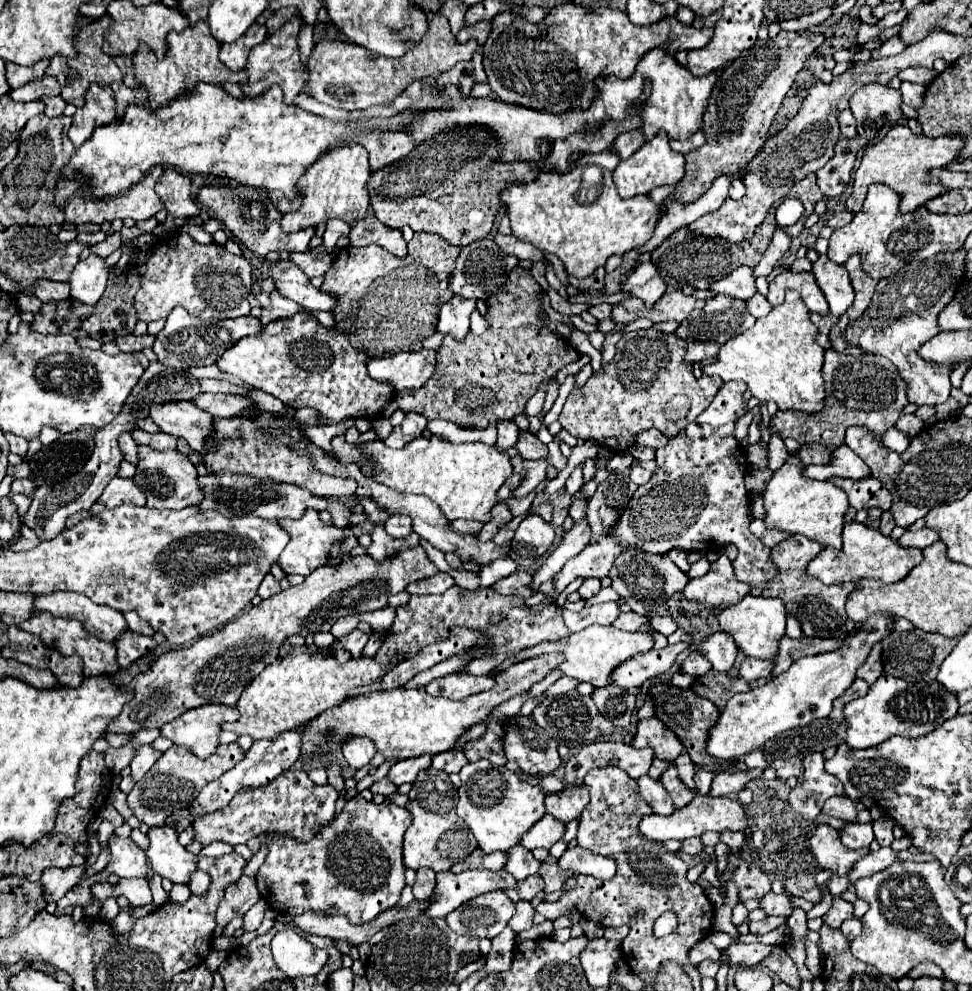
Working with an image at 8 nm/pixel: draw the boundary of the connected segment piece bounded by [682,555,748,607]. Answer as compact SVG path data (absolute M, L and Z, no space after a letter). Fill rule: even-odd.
M726 555L710 565L710 571L698 579L690 579L682 591L684 599L710 607L730 607L748 595L748 587L736 583L734 567Z

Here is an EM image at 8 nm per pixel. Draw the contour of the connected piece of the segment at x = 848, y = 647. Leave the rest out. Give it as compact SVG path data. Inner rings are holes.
M872 615L872 619L868 619L868 623L862 625L862 629L846 637L840 649L798 659L796 663L792 663L788 671L784 671L774 679L768 679L764 687L734 695L720 711L716 725L710 727L708 731L706 739L708 755L722 761L742 759L754 749L764 747L768 739L772 739L782 731L804 727L814 719L828 717L832 711L832 701L852 685L856 669L864 665L872 645L882 641L890 631L892 631L892 615Z

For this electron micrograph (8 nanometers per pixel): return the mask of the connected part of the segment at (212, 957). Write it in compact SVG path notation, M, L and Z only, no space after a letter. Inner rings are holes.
M212 951L210 955L208 955L208 959L204 959L204 963L206 963L206 967L208 967L208 971L210 973L216 973L216 969L220 967L220 963L226 959L226 955L228 953L220 953L220 951Z

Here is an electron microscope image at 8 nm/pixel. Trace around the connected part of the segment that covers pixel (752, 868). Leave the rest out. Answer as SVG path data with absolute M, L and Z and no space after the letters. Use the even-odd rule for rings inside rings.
M740 851L728 853L728 867L732 873L732 883L738 887L740 901L762 899L770 891L768 875L758 865L744 861Z

